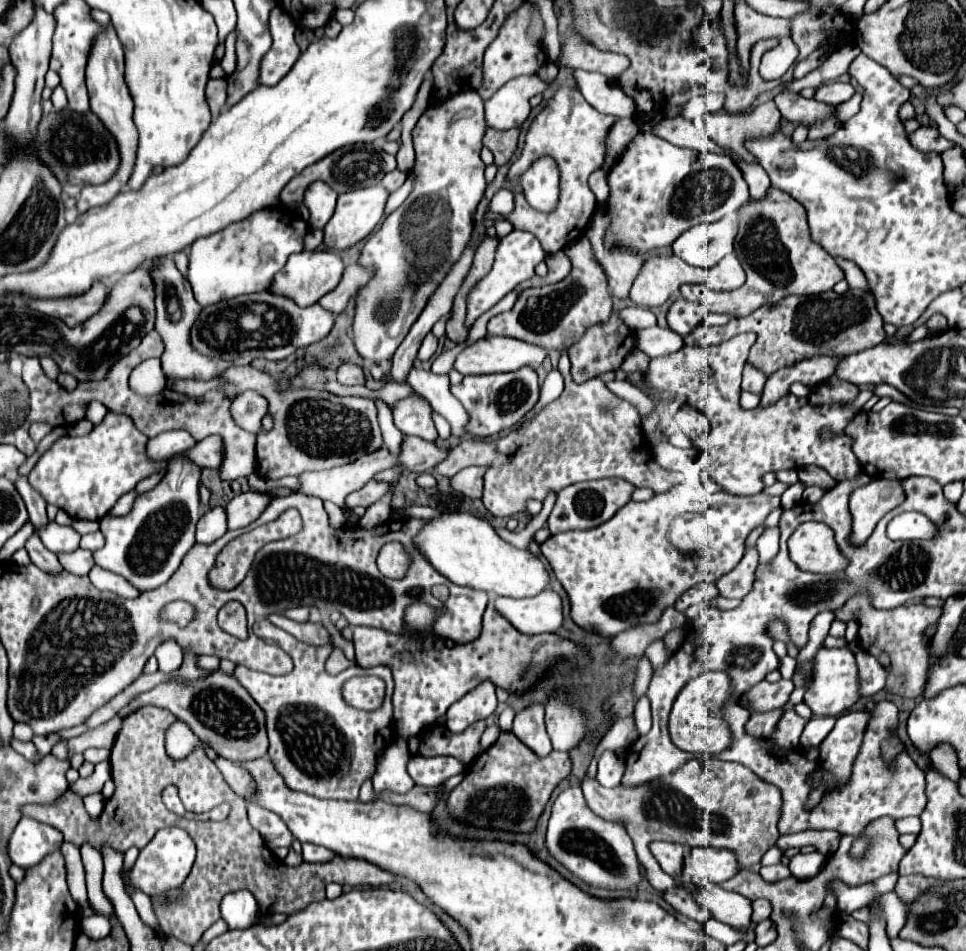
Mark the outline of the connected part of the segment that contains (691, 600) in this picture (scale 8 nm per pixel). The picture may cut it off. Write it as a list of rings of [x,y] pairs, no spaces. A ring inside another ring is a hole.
[[[705,581],[705,583],[699,583],[699,585],[691,587],[689,591],[685,591],[685,593],[677,599],[675,607],[677,607],[677,611],[683,611],[683,609],[687,609],[689,605],[695,605],[695,603],[707,603],[707,601],[713,599],[717,593],[719,593],[719,591],[717,591],[715,583],[707,583],[707,581]]]

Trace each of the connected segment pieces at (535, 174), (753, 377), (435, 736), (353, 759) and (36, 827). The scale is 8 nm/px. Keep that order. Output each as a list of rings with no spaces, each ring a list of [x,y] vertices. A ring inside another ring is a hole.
[[[541,157],[519,179],[525,199],[539,211],[553,211],[559,197],[559,171],[551,157]]]
[[[745,365],[745,371],[743,371],[743,383],[741,383],[741,389],[743,389],[743,391],[761,395],[761,393],[763,393],[765,381],[767,381],[767,377],[765,377],[759,369],[753,369],[751,365]]]
[[[477,721],[469,725],[463,733],[452,734],[445,726],[438,723],[425,728],[419,733],[419,755],[421,757],[435,757],[435,755],[449,755],[465,765],[475,761],[481,753],[479,739],[485,731],[485,721]]]
[[[259,619],[253,625],[257,637],[265,641],[275,641],[287,651],[295,663],[295,671],[283,677],[273,677],[247,667],[235,669],[235,679],[249,691],[249,695],[261,705],[267,721],[269,735],[269,759],[275,769],[283,775],[285,783],[295,789],[323,799],[345,799],[355,801],[359,797],[361,783],[371,777],[385,747],[393,741],[393,677],[387,667],[361,669],[357,665],[347,667],[339,675],[329,675],[325,671],[325,661],[331,653],[331,645],[311,647],[297,641],[287,631],[275,627],[267,619]],[[355,675],[375,675],[381,677],[389,689],[389,701],[383,701],[375,713],[355,709],[343,701],[341,687],[343,681]]]
[[[23,817],[11,835],[9,857],[21,869],[29,869],[31,865],[39,865],[47,853],[61,849],[61,845],[63,835],[59,829],[31,817]]]

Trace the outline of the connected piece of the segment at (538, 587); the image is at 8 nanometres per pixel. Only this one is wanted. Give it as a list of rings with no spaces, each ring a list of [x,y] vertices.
[[[441,513],[427,519],[413,545],[443,577],[455,585],[481,589],[491,597],[533,597],[549,587],[549,571],[531,551],[509,545],[485,519],[471,513]]]

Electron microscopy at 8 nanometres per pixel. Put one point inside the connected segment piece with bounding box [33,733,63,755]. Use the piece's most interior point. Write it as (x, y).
(44, 744)

